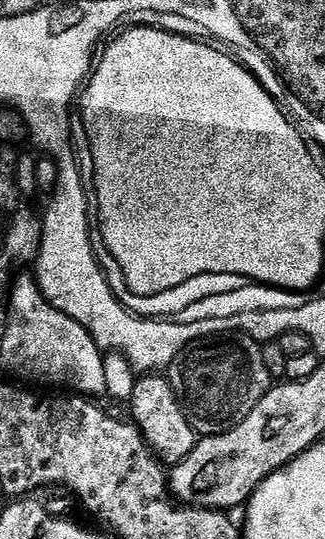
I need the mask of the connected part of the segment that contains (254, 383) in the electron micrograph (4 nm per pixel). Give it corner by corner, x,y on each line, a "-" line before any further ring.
216,333
211,337
196,340
174,357
174,361
166,368
168,384
174,389
174,397
178,397
178,405
182,405
182,413
186,413
186,421
196,430
197,436
207,437
221,435
234,429
266,397
266,393
274,386
274,380
262,361
261,344
255,343
249,335
239,333

